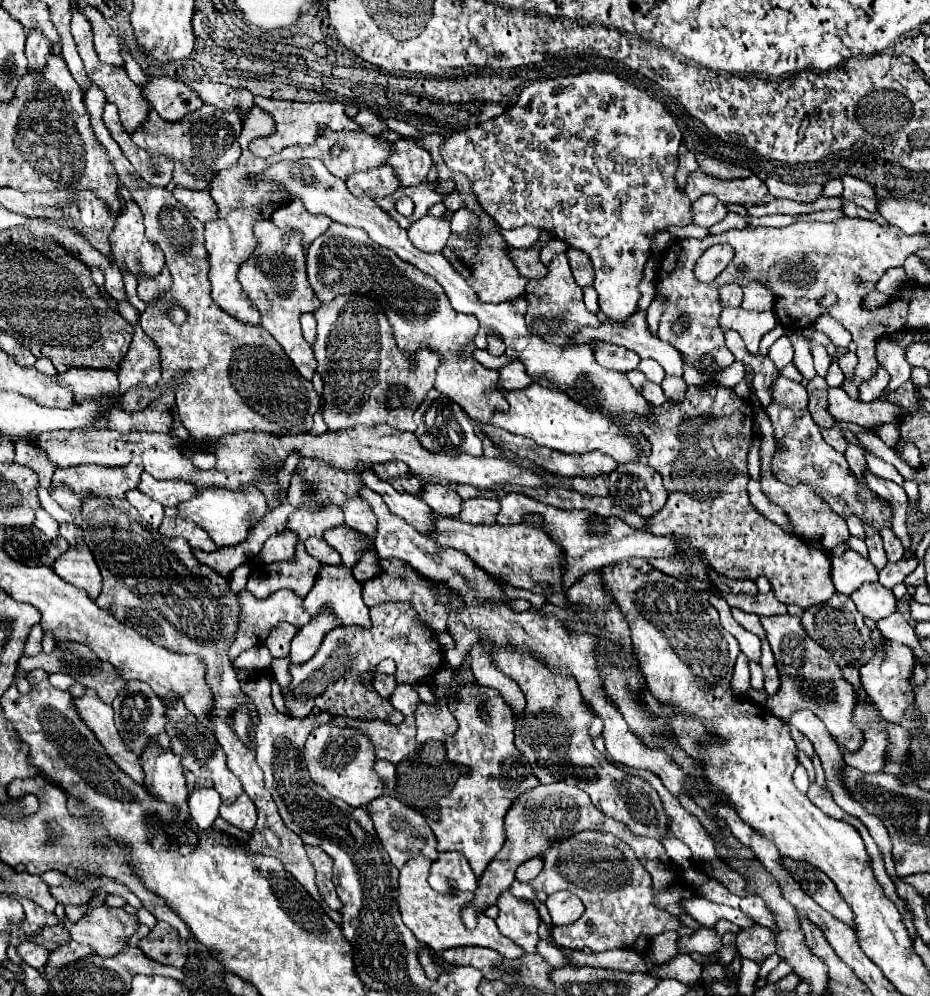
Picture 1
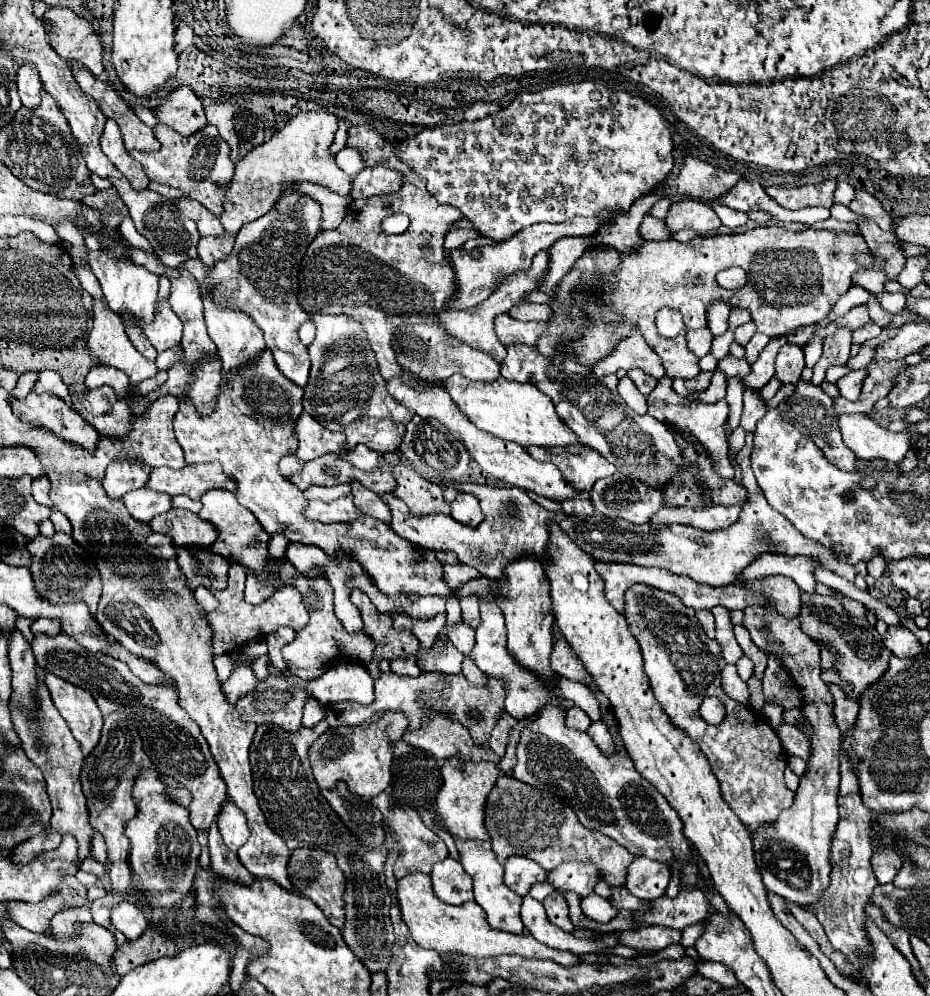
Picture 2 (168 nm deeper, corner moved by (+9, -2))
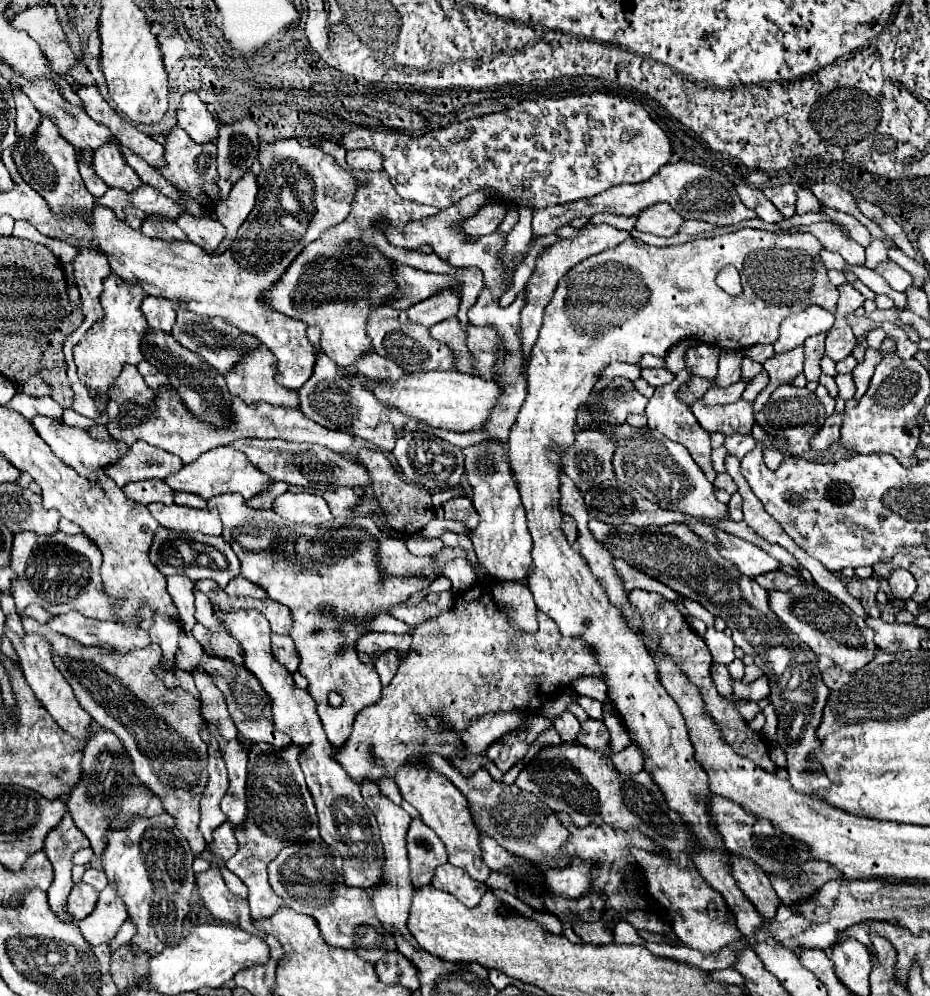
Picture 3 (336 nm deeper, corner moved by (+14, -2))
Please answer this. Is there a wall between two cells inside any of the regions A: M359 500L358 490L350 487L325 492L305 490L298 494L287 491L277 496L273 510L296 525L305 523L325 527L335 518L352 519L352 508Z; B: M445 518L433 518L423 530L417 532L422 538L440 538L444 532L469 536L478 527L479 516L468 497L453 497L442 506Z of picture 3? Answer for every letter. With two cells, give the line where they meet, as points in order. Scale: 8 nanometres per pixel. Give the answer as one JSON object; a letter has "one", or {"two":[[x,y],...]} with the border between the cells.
{"A":{"two":[[318,492],[328,504],[329,510],[335,517]]},"B":{"two":[[445,518],[460,521],[472,530]]}}

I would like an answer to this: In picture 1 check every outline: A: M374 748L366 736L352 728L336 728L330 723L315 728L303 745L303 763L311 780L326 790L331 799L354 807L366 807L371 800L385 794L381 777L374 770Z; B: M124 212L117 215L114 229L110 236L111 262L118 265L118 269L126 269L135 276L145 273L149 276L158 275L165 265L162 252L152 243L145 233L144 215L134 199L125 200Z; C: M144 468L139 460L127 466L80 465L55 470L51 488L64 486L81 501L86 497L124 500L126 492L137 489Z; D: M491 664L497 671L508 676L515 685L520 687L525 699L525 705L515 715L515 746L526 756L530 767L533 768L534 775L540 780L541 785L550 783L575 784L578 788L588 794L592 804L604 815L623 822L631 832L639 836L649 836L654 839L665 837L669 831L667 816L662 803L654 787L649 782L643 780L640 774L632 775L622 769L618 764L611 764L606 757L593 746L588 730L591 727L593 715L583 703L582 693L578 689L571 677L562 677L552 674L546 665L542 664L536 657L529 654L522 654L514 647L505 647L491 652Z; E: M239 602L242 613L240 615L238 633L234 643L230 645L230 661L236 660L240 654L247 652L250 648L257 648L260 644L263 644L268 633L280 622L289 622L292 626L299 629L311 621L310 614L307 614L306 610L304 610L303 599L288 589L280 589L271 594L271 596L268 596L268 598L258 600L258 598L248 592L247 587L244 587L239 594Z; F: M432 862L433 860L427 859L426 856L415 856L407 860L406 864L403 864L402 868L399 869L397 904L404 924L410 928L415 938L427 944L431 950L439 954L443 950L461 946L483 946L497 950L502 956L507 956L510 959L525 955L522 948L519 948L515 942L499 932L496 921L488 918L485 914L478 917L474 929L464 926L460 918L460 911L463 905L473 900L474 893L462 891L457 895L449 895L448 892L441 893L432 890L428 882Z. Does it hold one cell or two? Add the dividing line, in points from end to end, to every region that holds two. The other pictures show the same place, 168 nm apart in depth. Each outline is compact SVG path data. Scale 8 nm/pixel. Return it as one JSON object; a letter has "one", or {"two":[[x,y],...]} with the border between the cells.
{"A":"one","B":"one","C":"one","D":"one","E":"one","F":"one"}

